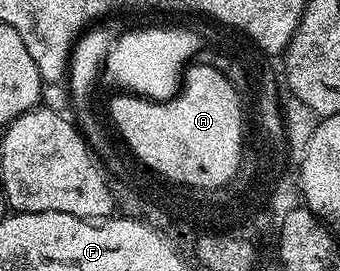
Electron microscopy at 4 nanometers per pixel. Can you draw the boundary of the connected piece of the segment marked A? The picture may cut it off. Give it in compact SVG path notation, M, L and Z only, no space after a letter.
M198 63L187 67L181 89L171 100L147 100L133 94L118 94L113 97L113 112L123 129L128 130L131 143L155 167L168 170L168 175L185 178L194 184L219 184L233 173L233 159L240 150L240 132L244 129L243 113L234 104L234 91L226 88L227 79L223 79L221 67Z

